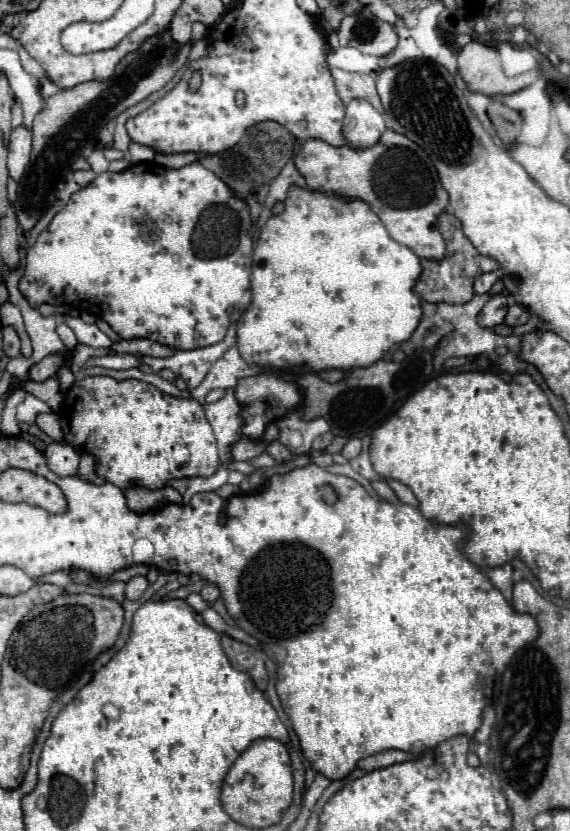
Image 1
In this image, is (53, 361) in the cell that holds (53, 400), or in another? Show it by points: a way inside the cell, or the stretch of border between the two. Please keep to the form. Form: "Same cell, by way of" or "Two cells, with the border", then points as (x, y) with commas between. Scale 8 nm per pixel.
Two cells, with the border (27, 378), (30, 378), (32, 381), (44, 382), (46, 379), (56, 376)

